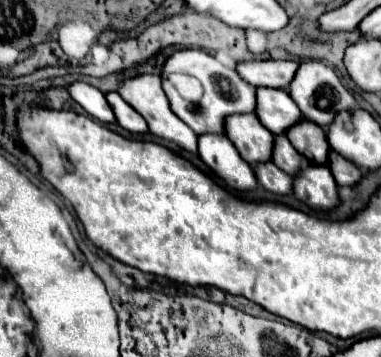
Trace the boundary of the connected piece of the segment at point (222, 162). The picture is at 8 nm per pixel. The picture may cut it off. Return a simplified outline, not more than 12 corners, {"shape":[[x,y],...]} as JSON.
{"shape":[[200,135],[198,155],[228,189],[258,187],[226,135]]}

